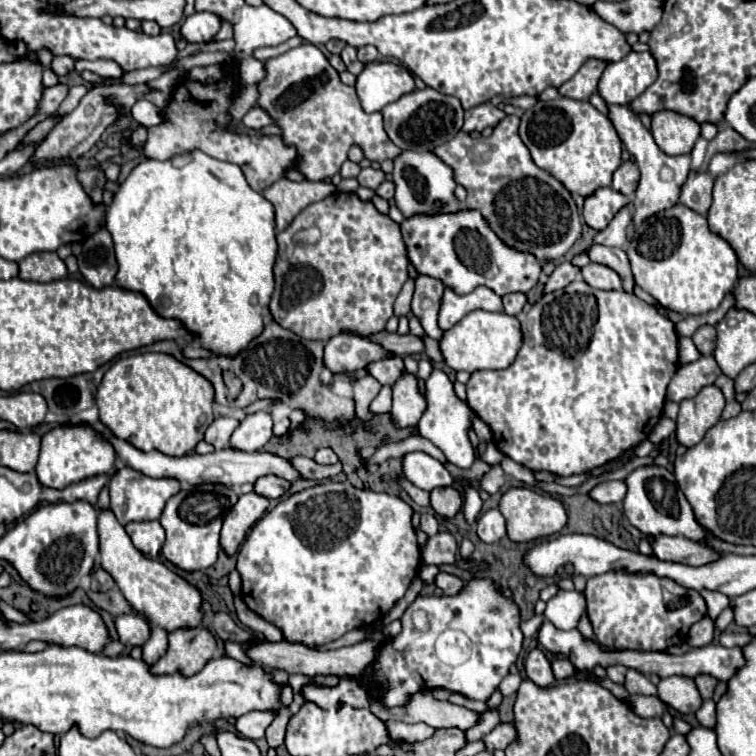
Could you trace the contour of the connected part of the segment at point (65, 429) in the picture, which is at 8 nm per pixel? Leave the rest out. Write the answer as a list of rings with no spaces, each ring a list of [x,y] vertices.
[[[63,423],[43,435],[41,455],[35,467],[35,475],[45,487],[63,489],[69,483],[77,483],[87,477],[109,473],[115,465],[115,459],[117,453],[113,445],[95,427],[87,423]]]

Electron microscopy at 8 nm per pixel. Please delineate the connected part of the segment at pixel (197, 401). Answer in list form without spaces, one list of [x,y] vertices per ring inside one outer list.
[[[143,353],[143,355],[131,355],[125,359],[119,359],[103,375],[103,381],[95,395],[101,423],[117,439],[129,441],[139,451],[145,451],[145,453],[161,451],[169,457],[183,457],[189,451],[193,451],[195,445],[203,440],[204,432],[214,420],[213,399],[215,399],[215,389],[211,381],[167,353]]]

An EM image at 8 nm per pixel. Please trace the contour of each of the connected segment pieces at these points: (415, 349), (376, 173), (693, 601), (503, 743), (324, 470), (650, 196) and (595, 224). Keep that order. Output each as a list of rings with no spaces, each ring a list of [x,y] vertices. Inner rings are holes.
[[[381,331],[375,335],[365,337],[377,345],[381,345],[383,349],[387,349],[393,355],[413,355],[413,353],[421,353],[423,351],[423,343],[419,337],[407,333],[407,335],[399,335],[399,333],[389,333],[389,331]]]
[[[365,167],[365,169],[361,169],[361,173],[359,173],[359,177],[357,177],[357,181],[359,181],[361,185],[371,187],[371,189],[377,189],[377,187],[383,183],[383,179],[385,179],[385,173],[383,173],[381,169],[375,169],[375,167]]]
[[[619,571],[591,577],[585,587],[585,597],[587,617],[597,641],[617,649],[667,651],[681,643],[681,631],[673,623],[695,623],[707,615],[705,601],[697,591],[675,585],[675,581],[651,577],[651,573],[639,575]]]
[[[499,723],[489,735],[485,735],[485,745],[487,751],[495,751],[495,749],[507,749],[509,743],[517,741],[517,725],[511,723]]]
[[[293,457],[291,461],[299,469],[299,473],[303,473],[303,477],[307,477],[307,479],[331,479],[331,477],[335,477],[343,471],[341,463],[319,465],[319,463],[315,463],[313,459],[307,459],[307,457]]]
[[[607,105],[609,107],[609,119],[613,123],[613,127],[617,129],[619,139],[623,141],[623,145],[627,147],[627,151],[635,157],[635,163],[639,165],[641,171],[641,181],[633,199],[635,205],[635,221],[633,227],[639,225],[639,221],[645,221],[647,217],[669,209],[671,205],[677,203],[679,199],[679,185],[683,185],[683,181],[687,179],[689,173],[689,163],[691,163],[691,155],[665,155],[657,145],[655,139],[651,135],[649,129],[643,127],[641,119],[635,115],[635,111],[631,111],[629,105]]]
[[[601,187],[593,195],[585,197],[585,205],[583,205],[585,223],[591,229],[601,231],[607,227],[611,217],[615,217],[615,213],[627,203],[629,199],[623,197],[623,193],[617,193],[611,187]]]

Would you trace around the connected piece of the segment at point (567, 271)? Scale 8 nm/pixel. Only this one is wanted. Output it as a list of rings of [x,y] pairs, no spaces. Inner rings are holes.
[[[565,261],[565,263],[557,265],[557,267],[555,267],[555,271],[549,275],[549,279],[547,279],[547,283],[545,283],[543,293],[551,293],[551,291],[557,291],[557,289],[567,287],[567,285],[577,277],[577,275],[579,275],[579,269],[577,269],[577,267],[573,267],[569,261]]]

